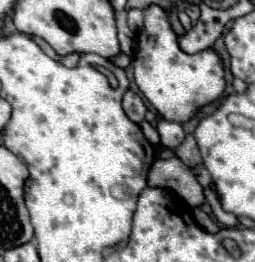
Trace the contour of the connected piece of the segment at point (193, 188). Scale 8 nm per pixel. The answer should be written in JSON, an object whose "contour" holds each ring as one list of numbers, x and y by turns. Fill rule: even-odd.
{"contour":[[178,157,156,159,148,172,150,187,166,187,178,193,190,207,202,207,206,203,204,187,196,181,190,167,186,167]]}

